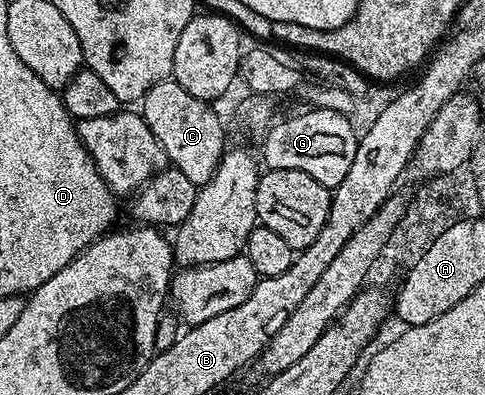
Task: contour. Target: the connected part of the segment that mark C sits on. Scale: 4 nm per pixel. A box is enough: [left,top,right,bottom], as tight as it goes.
[139,79,227,187]

